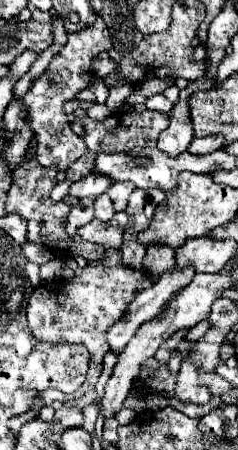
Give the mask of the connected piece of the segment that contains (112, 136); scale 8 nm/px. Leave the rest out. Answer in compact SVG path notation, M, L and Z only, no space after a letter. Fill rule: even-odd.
M132 109L130 111L120 111L120 113L114 113L114 115L106 117L104 121L76 119L72 123L72 131L86 141L88 153L82 159L78 159L66 171L66 179L68 181L80 181L80 179L84 179L90 173L90 167L92 167L92 163L94 163L94 159L96 159L98 153L104 153L104 151L132 151L136 147L156 147L156 139L168 127L168 123L170 123L170 113L148 111L148 109L144 109L142 113L132 111ZM80 169L84 169L84 171L80 171Z

